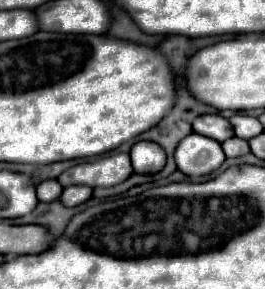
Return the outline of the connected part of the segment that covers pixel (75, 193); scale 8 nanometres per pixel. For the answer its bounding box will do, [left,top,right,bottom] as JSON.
[59,186,91,208]

